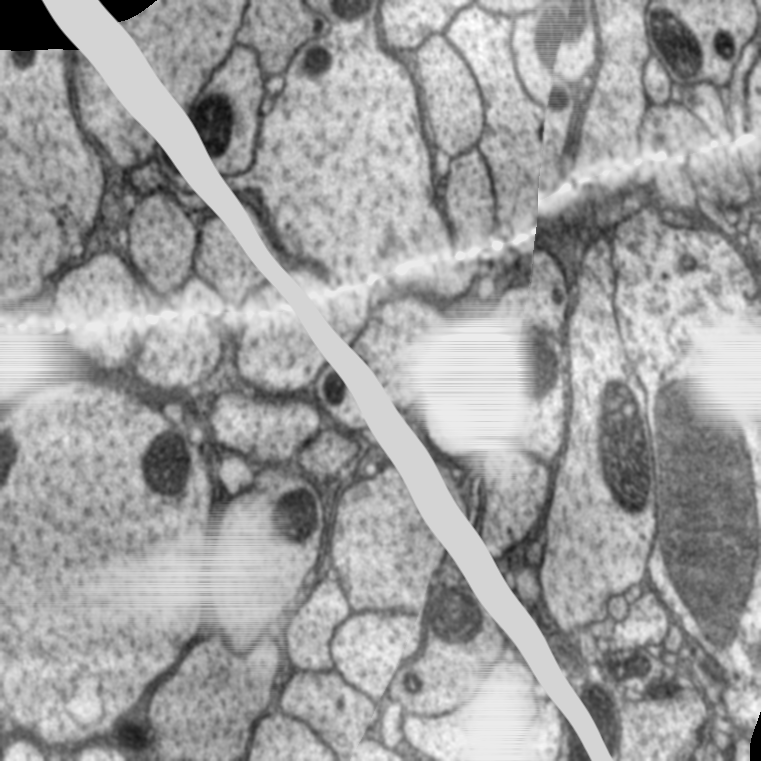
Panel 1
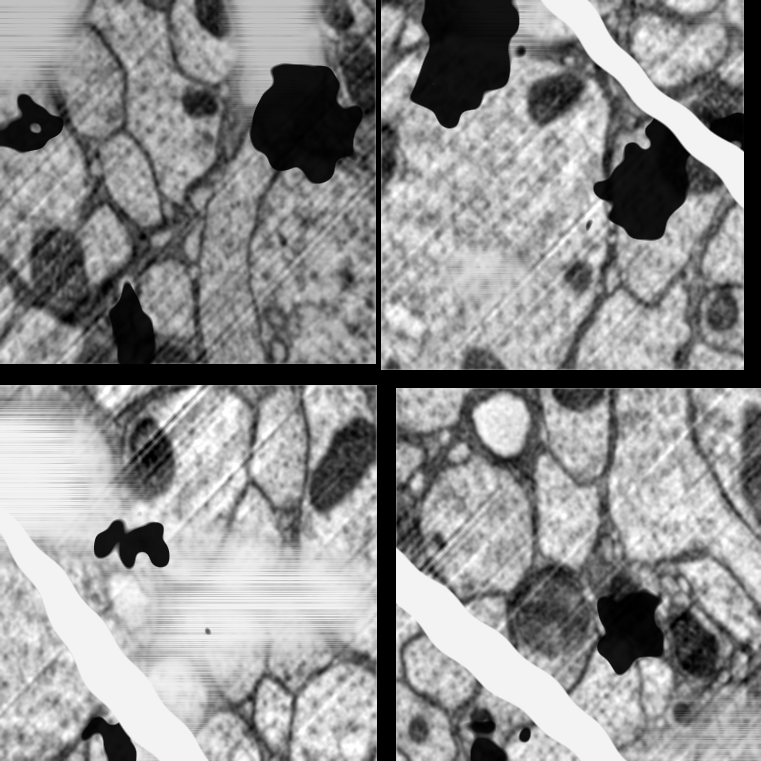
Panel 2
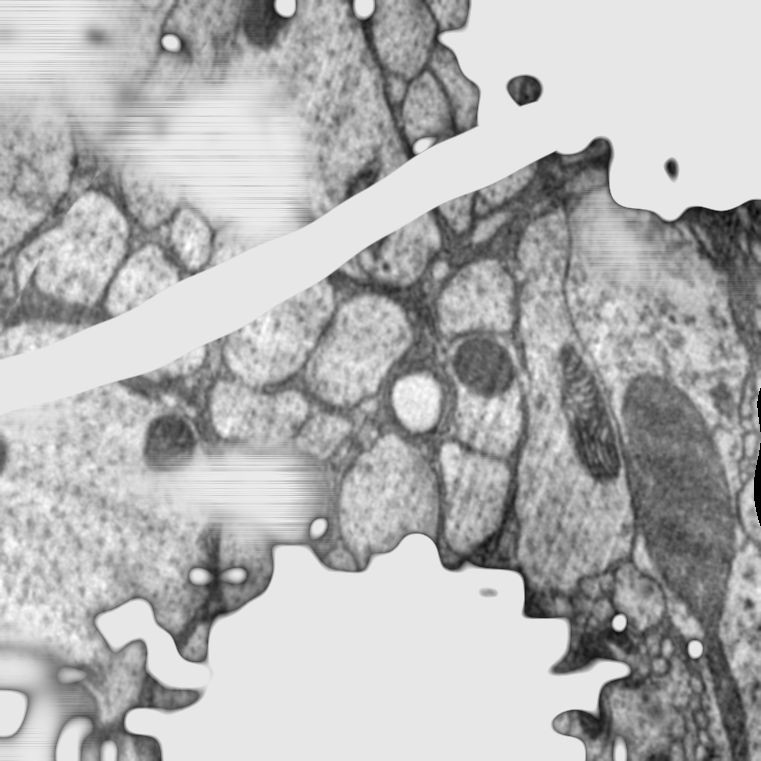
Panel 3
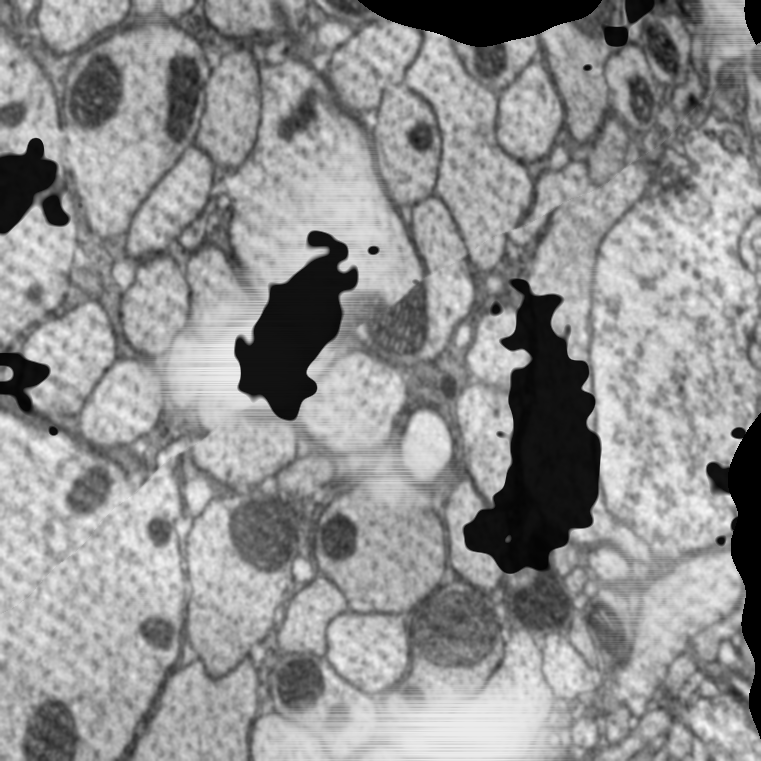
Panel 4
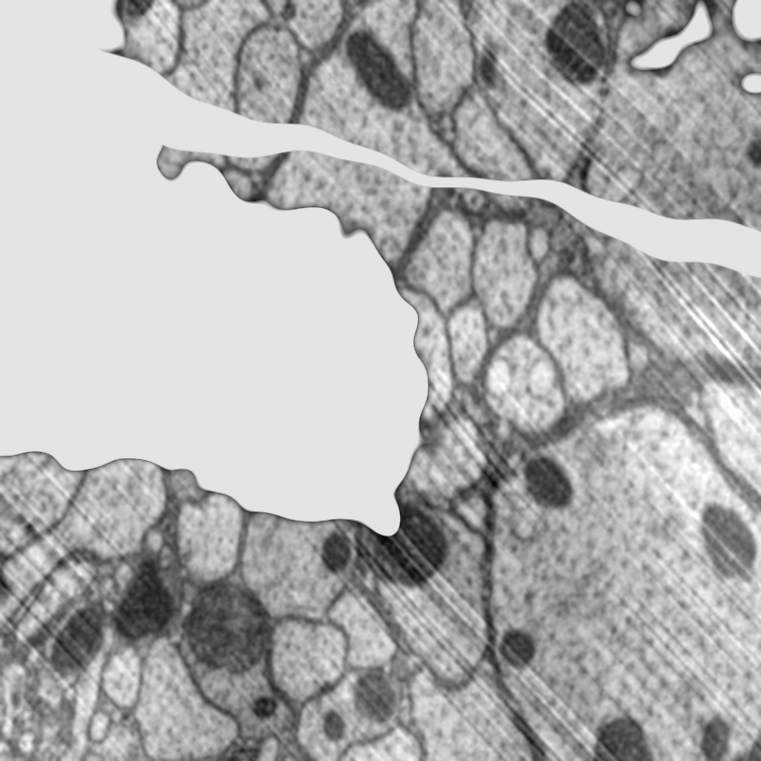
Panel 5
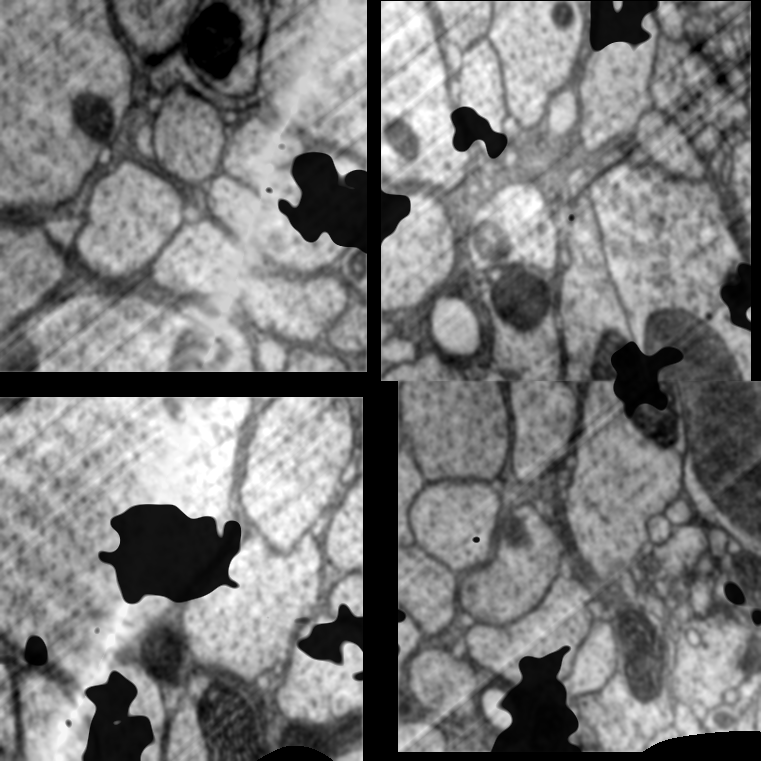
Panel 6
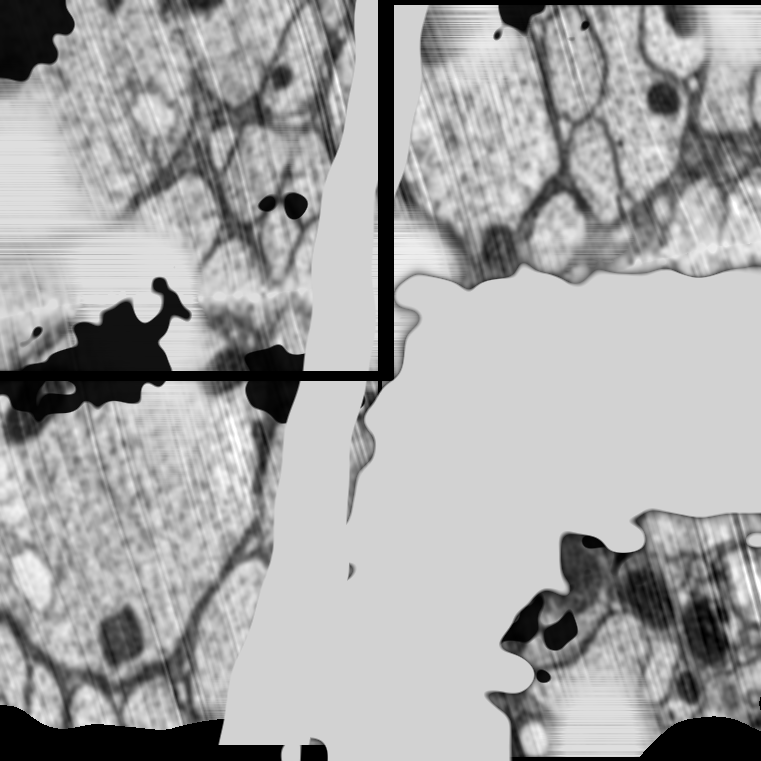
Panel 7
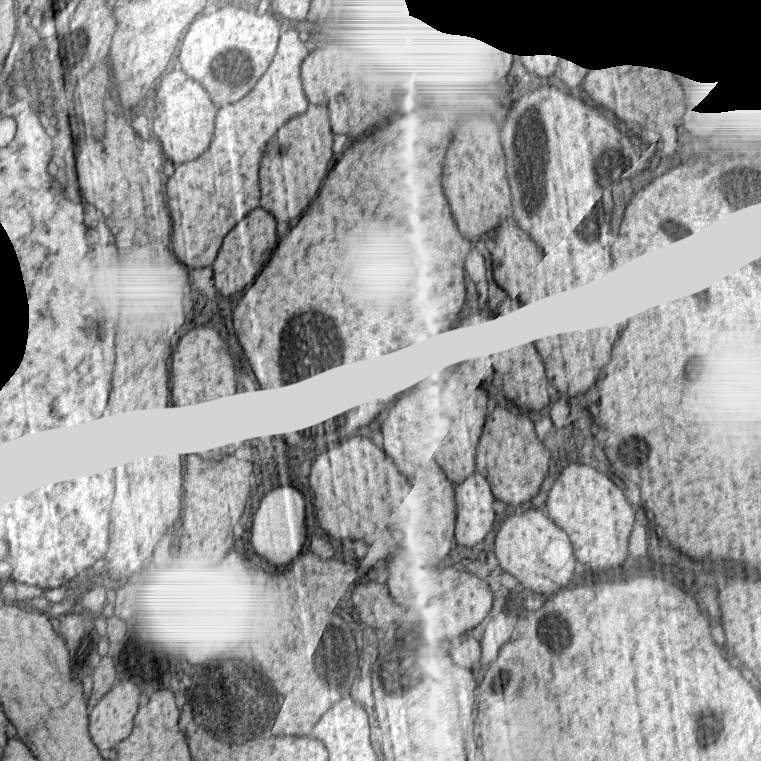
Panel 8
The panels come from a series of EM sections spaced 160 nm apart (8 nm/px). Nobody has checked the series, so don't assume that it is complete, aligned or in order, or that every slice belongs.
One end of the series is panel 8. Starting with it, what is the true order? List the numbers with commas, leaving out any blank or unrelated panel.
8, 4, 5, 2, 7, 3, 1, 6

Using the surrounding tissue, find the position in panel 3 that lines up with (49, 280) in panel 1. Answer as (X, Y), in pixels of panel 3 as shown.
(19, 231)

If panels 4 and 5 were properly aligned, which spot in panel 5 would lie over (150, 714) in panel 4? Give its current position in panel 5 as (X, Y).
(522, 743)

